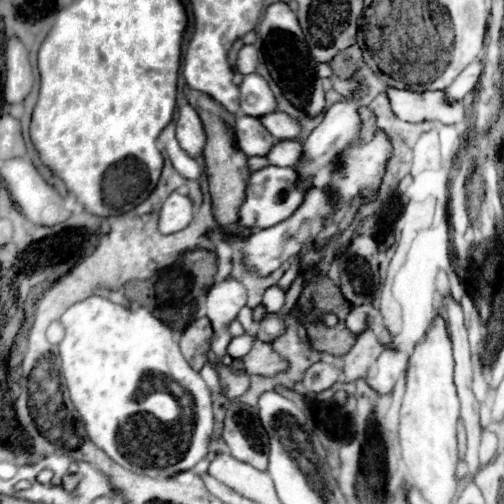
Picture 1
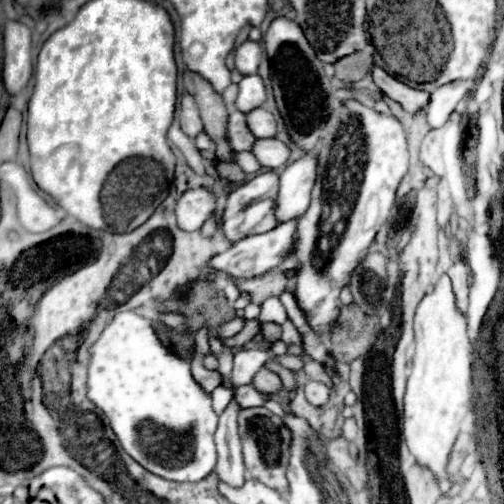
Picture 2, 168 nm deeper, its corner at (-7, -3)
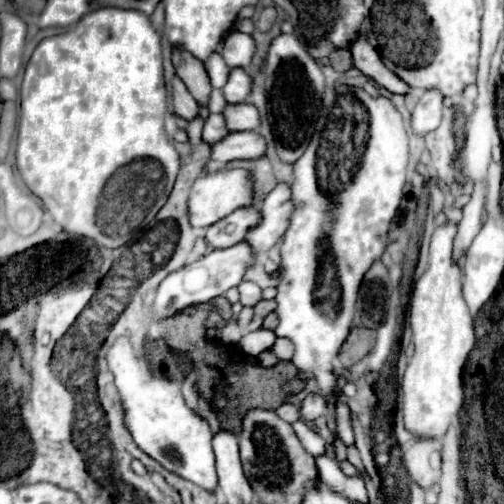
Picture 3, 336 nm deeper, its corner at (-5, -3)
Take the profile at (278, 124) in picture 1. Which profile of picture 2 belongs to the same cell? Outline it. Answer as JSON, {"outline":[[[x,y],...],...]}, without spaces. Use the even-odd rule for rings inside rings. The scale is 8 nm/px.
{"outline":[[[263,107],[247,113],[247,125],[251,129],[251,133],[259,139],[263,137],[277,137],[277,123],[275,123],[275,117],[265,111]]]}

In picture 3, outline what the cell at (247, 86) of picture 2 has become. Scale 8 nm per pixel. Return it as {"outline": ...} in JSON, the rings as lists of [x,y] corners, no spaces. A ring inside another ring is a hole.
{"outline":[[[235,67],[235,69],[231,69],[229,79],[221,91],[223,91],[227,103],[243,103],[245,97],[251,93],[251,79],[243,69]]]}

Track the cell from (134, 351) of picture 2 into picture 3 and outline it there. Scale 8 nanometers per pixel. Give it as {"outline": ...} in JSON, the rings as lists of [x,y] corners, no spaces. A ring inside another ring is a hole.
{"outline":[[[121,337],[107,353],[109,369],[115,375],[115,387],[121,395],[125,409],[125,423],[131,431],[135,443],[159,461],[165,469],[197,483],[207,491],[215,491],[217,473],[215,473],[215,455],[211,447],[211,429],[207,421],[195,415],[183,401],[181,383],[155,375],[145,357],[137,357],[131,341]]]}

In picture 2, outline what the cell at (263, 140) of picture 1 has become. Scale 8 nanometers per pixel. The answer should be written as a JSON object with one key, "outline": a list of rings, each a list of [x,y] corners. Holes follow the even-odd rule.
{"outline":[[[231,109],[229,113],[229,143],[235,151],[251,151],[255,145],[257,137],[251,133],[249,125],[247,125],[247,117],[237,111]]]}

